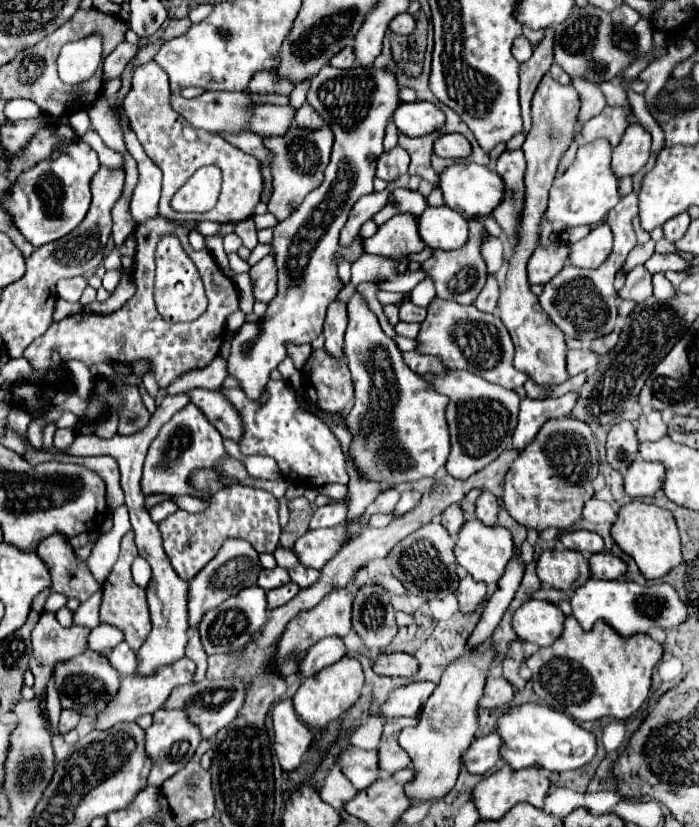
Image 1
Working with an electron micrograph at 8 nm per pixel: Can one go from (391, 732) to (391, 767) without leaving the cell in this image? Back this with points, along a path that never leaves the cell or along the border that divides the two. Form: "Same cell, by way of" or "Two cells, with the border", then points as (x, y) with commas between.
Same cell, by way of (390, 750)

